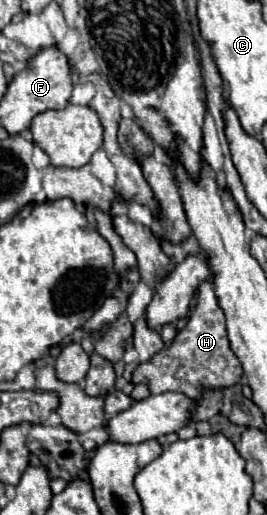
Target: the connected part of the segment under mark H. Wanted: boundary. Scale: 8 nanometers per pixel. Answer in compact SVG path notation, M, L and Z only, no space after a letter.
M209 279L199 285L197 307L191 313L187 325L177 333L171 345L159 351L153 361L143 363L133 373L133 383L147 383L151 393L179 391L191 399L199 399L199 391L217 389L225 385L235 385L243 379L243 369L237 355L229 347L227 329L225 329L225 313L219 307L215 287Z

